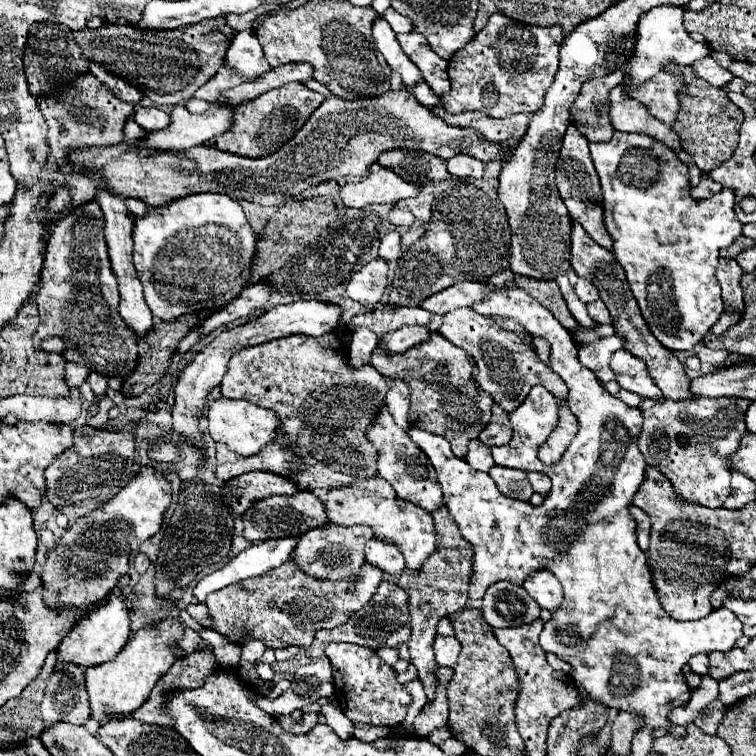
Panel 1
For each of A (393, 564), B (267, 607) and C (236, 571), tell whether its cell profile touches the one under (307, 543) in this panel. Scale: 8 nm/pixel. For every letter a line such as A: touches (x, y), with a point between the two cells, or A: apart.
A: touches (364, 547)
B: touches (323, 578)
C: touches (294, 547)

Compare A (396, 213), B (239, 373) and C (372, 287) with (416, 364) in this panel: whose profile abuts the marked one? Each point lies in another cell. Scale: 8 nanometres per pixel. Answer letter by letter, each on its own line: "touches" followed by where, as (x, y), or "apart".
A: apart
B: touches (376, 369)
C: apart

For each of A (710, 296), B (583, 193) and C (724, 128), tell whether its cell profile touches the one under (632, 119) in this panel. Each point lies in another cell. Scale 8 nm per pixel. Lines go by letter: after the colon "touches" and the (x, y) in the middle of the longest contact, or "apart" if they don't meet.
A: touches (648, 136)
B: apart
C: touches (678, 137)

